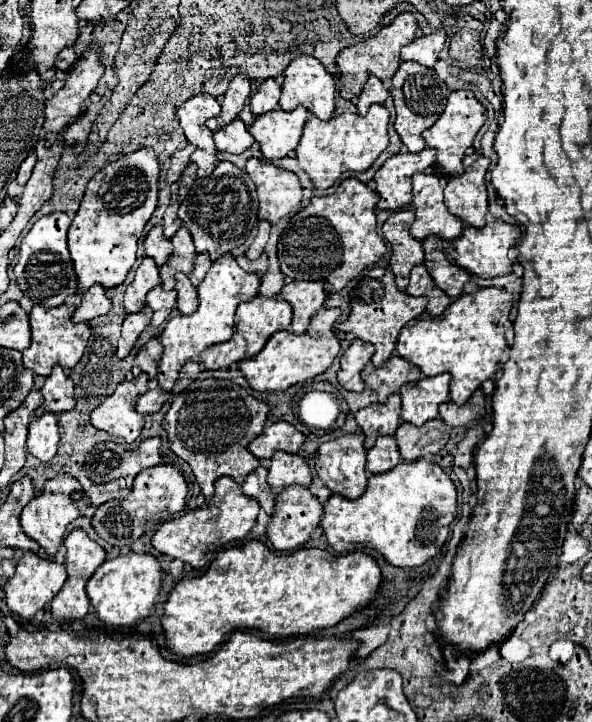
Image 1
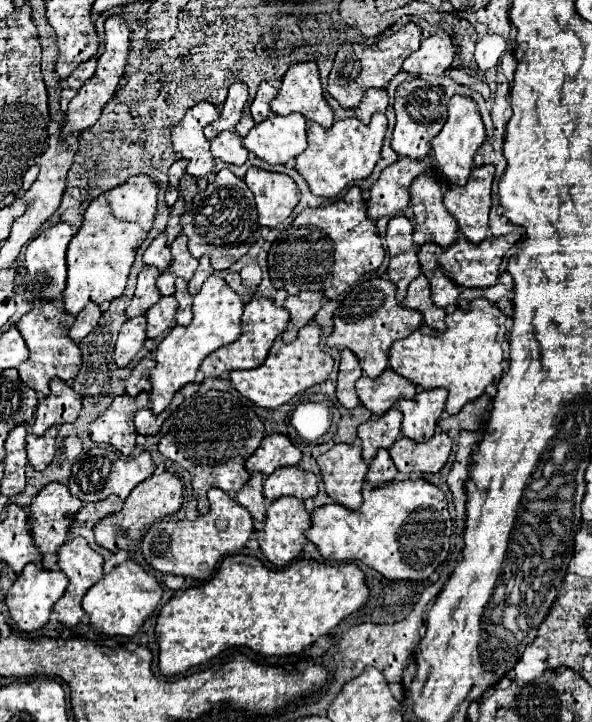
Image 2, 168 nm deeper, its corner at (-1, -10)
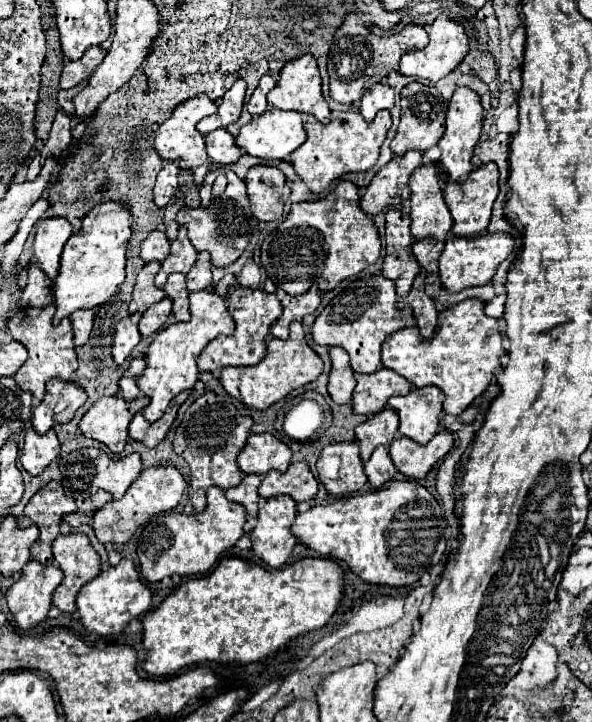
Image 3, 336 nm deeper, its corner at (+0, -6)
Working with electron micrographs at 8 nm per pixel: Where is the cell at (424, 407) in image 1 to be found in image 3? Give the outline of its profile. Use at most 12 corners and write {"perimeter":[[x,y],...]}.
{"perimeter":[[436,386],[394,396],[398,432],[418,444],[434,438],[444,392]]}

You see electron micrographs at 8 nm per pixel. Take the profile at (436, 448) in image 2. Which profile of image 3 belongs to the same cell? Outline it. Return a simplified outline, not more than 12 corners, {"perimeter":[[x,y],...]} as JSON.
{"perimeter":[[440,432],[424,446],[406,436],[388,452],[398,472],[420,480],[450,452]]}

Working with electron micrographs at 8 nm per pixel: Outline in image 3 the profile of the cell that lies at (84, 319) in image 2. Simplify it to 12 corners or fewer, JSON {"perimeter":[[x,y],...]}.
{"perimeter":[[76,310],[72,316],[74,342],[84,346],[94,326],[94,310]]}

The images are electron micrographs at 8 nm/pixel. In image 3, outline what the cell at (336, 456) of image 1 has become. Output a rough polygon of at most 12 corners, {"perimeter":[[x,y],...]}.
{"perimeter":[[356,442],[326,446],[316,470],[338,498],[368,482]]}

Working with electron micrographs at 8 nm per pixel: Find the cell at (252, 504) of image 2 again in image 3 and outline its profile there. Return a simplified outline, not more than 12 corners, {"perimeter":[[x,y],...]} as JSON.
{"perimeter":[[246,474],[226,490],[230,502],[242,504],[248,516],[258,514],[260,476]]}

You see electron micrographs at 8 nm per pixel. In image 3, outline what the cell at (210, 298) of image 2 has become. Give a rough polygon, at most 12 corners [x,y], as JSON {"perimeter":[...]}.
{"perimeter":[[190,294],[192,320],[158,332],[138,388],[148,422],[198,380],[196,358],[234,334],[226,300]]}

